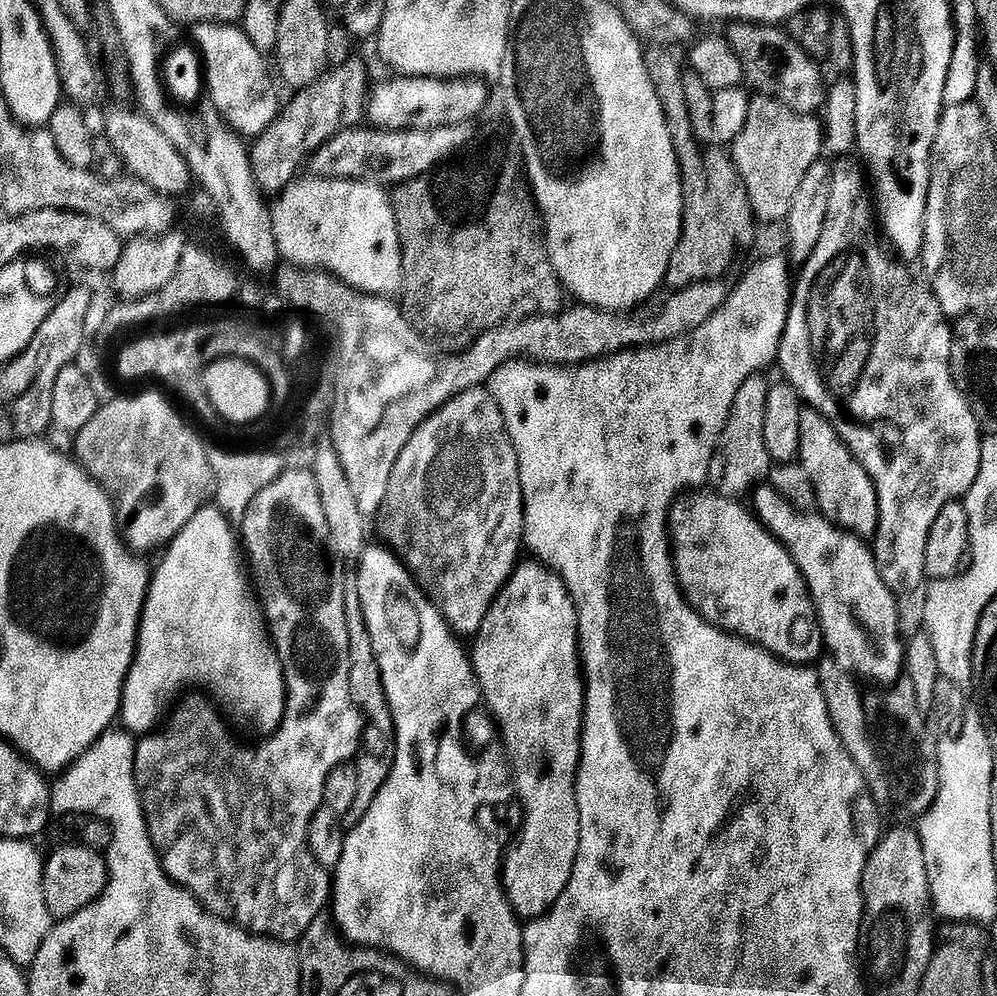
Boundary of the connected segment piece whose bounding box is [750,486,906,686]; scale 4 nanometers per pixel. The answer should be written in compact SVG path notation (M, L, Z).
M771 486L757 487L751 500L756 519L784 545L808 584L827 655L850 675L869 680L869 685L895 684L905 675L906 644L900 641L897 597L882 582L873 549L867 548L861 537L842 531L823 516L800 512Z

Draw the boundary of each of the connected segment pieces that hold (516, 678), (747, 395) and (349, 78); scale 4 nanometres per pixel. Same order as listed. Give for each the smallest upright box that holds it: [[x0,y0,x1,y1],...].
[[470,561,587,921],[708,374,774,497],[258,60,370,194]]

